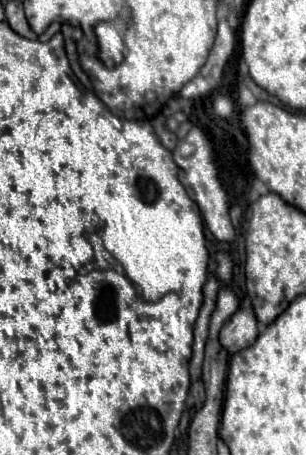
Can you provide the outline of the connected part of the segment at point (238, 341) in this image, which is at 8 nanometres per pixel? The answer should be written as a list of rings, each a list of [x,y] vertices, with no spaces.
[[[239,308],[221,328],[219,340],[229,350],[229,354],[237,352],[237,348],[245,348],[245,344],[253,344],[259,334],[259,322],[253,314],[253,308]]]

